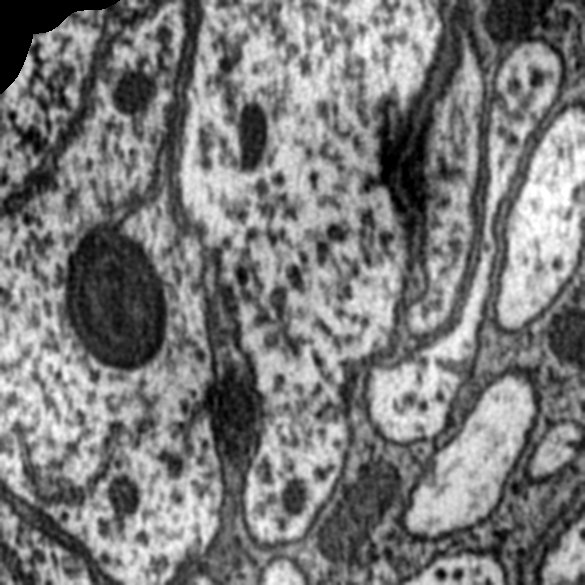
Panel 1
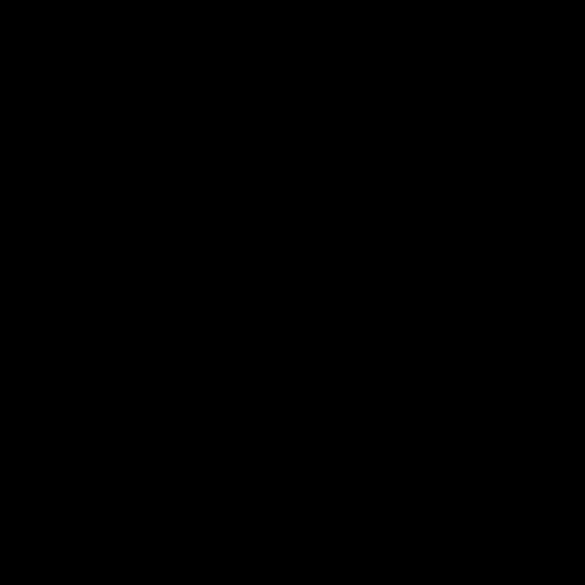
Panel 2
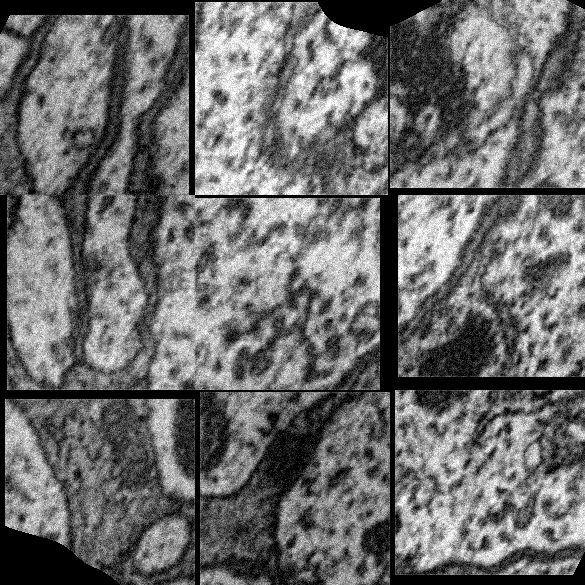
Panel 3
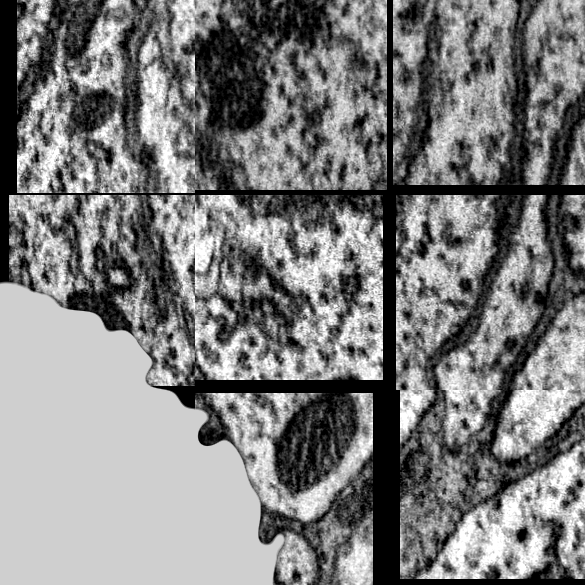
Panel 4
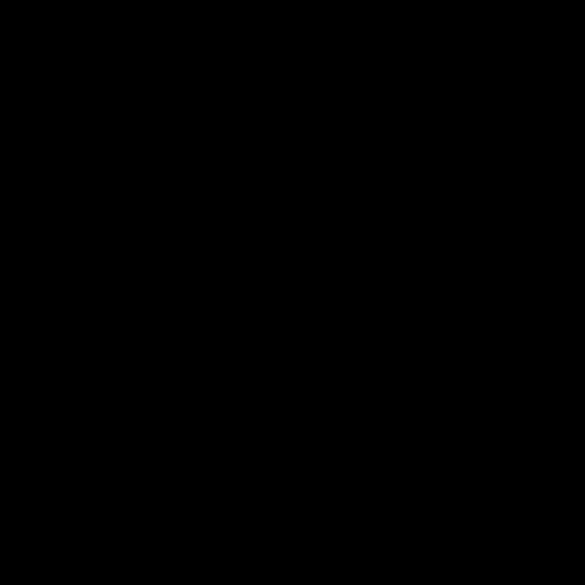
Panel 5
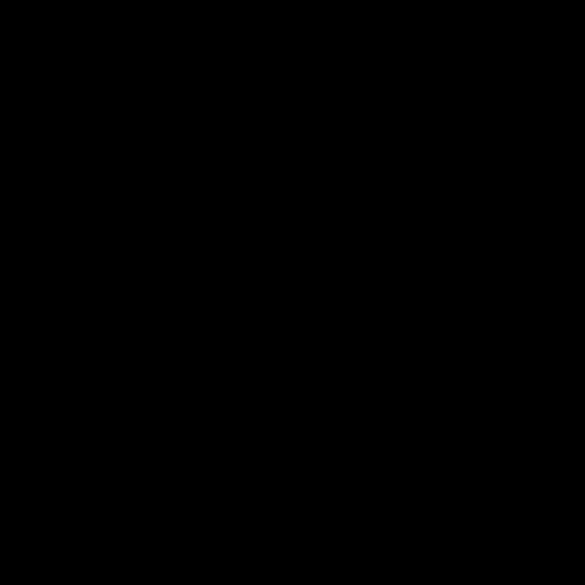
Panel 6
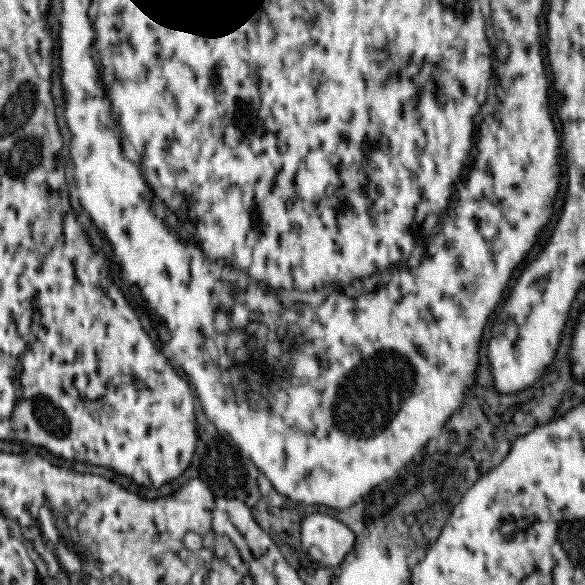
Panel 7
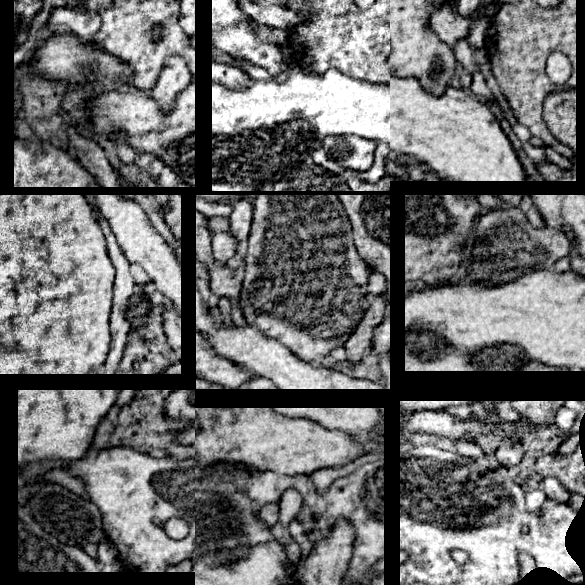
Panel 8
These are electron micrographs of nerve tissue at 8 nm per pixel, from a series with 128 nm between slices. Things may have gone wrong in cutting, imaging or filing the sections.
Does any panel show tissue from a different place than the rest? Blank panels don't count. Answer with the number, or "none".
8

